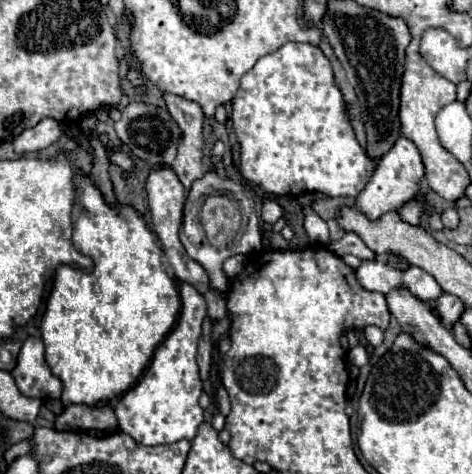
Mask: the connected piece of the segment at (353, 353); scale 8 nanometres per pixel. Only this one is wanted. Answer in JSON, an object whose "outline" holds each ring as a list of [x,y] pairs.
{"outline":[[[356,346],[356,348],[350,348],[348,350],[348,358],[354,366],[364,366],[366,364],[366,348],[364,346]]]}

